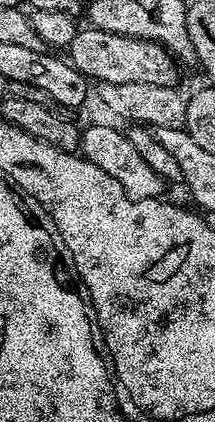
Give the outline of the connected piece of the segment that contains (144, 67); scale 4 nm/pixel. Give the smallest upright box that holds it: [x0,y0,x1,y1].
[68,29,179,86]

